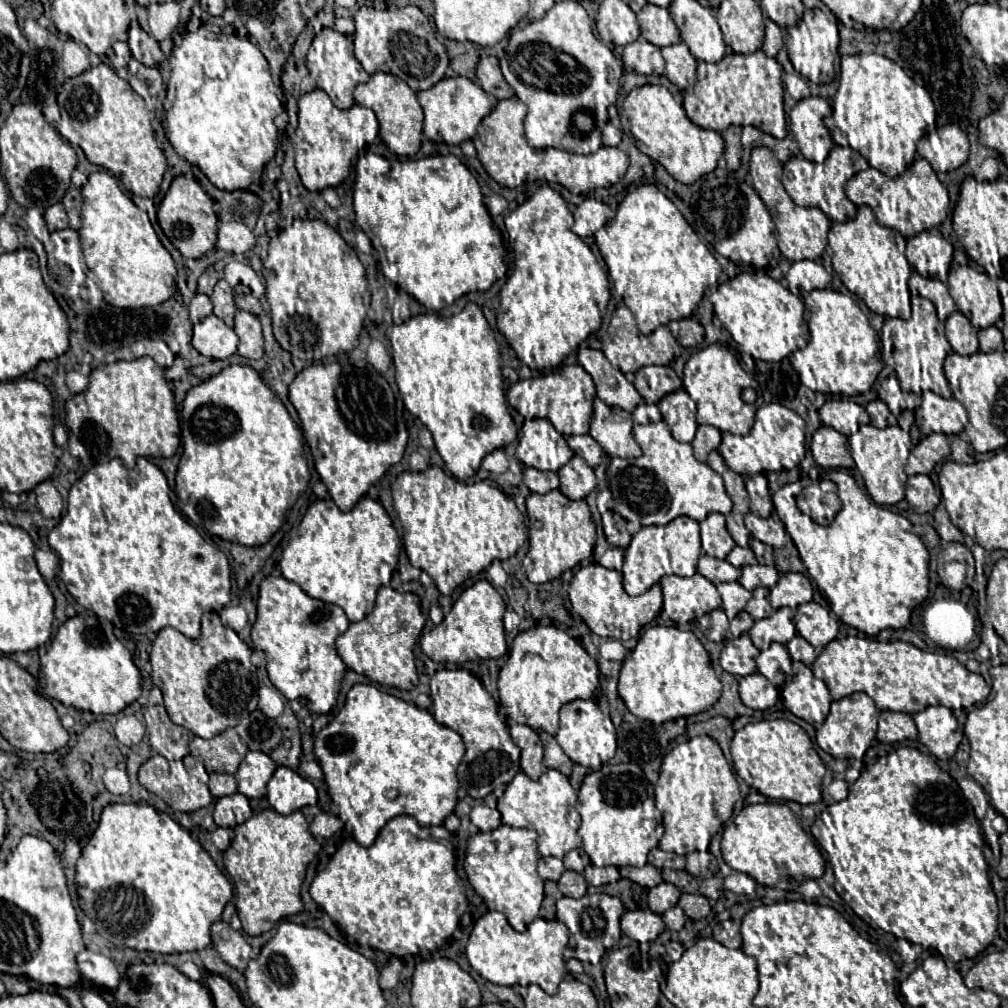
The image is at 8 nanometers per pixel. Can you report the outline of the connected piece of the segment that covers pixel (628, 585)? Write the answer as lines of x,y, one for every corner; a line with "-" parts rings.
678,516
666,526
644,526
638,534
632,536
632,542
624,554
624,590
630,596
638,596
652,588
666,574
694,576
700,552
700,528
698,522
688,516

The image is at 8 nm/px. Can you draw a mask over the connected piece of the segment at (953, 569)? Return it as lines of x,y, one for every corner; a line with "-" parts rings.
958,542
950,543
937,557
937,573
941,583
953,593
959,593
964,588
967,571
966,564
958,561
961,559
975,562
971,551

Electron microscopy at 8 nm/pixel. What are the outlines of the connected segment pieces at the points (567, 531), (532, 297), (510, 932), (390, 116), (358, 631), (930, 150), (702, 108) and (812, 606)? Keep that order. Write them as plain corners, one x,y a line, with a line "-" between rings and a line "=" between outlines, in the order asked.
552,490
548,494
530,494
526,498
526,510
530,526
528,552
522,564
530,582
550,582
592,556
596,544
596,526
592,522
586,500
568,500
560,490
=
550,186
538,188
524,204
520,204
508,218
505,218
505,226
510,234
510,241
514,241
514,256
516,256
516,262
514,262
512,274
507,278
506,284
502,286
502,290
500,290
500,308
498,308
498,314
496,314
496,316
498,316
498,330
506,336
506,340
510,342
510,346
516,350
516,356
518,356
524,364
528,364
532,370
552,370
552,368
558,368
558,366
566,360
566,356
578,348
578,344
580,344
582,340
586,340
592,332
596,332
596,330
600,328
602,314
604,314
606,304
608,304
608,300
610,300
610,282
608,282
608,276
606,276
606,272
602,270
602,266
598,264
598,260
596,260
596,256
592,254
592,250
582,242
580,236
576,236
576,234
570,230
572,222
574,222
574,220
572,220
572,214
570,214
564,198
562,198
556,190
552,190
=
498,910
486,912
474,924
470,934
466,956
470,966
488,982
502,986
530,986
538,984
544,992
556,994
560,980
568,974
562,952
568,944
568,928
558,920
536,918
524,932
516,932
506,916
=
376,72
376,74
372,74
372,78
368,82
356,86
354,100
356,100
356,104
374,110
374,114
378,116
378,122
380,122
380,138
386,142
390,152
394,152
398,156
414,156
418,152
424,114
418,104
416,92
412,88
408,88
408,84
404,80
400,80
398,76
386,74
386,72
=
390,586
378,590
374,610
360,622
352,622
348,630
338,636
336,648
348,668
368,676
372,682
400,690
412,690
418,684
412,648
417,644
424,627
420,598
410,592
396,592
=
956,124
938,128
936,132
922,136
917,144
917,153
926,159
934,171
949,172
958,168
968,158
968,138
966,132
=
762,50
752,54
728,54
716,64
698,64
698,82
683,93
688,118
706,130
726,130
730,124
756,126
774,138
786,136
786,116
782,102
782,66
=
806,602
796,610
796,630
814,648
822,648
836,638
839,621
830,616
831,611
816,602

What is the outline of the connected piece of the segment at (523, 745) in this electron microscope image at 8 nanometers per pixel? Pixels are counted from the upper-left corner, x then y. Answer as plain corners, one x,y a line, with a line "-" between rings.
512,724
510,734
514,744
522,750
520,764
524,774
530,776
532,780
538,780
546,770
542,764
542,742
538,734
530,726
522,726
522,724

